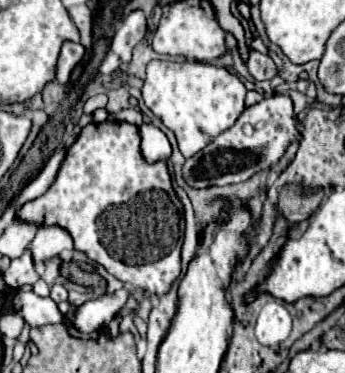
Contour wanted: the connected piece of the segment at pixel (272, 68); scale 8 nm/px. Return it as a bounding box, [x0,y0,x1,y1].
[248,48,278,80]

